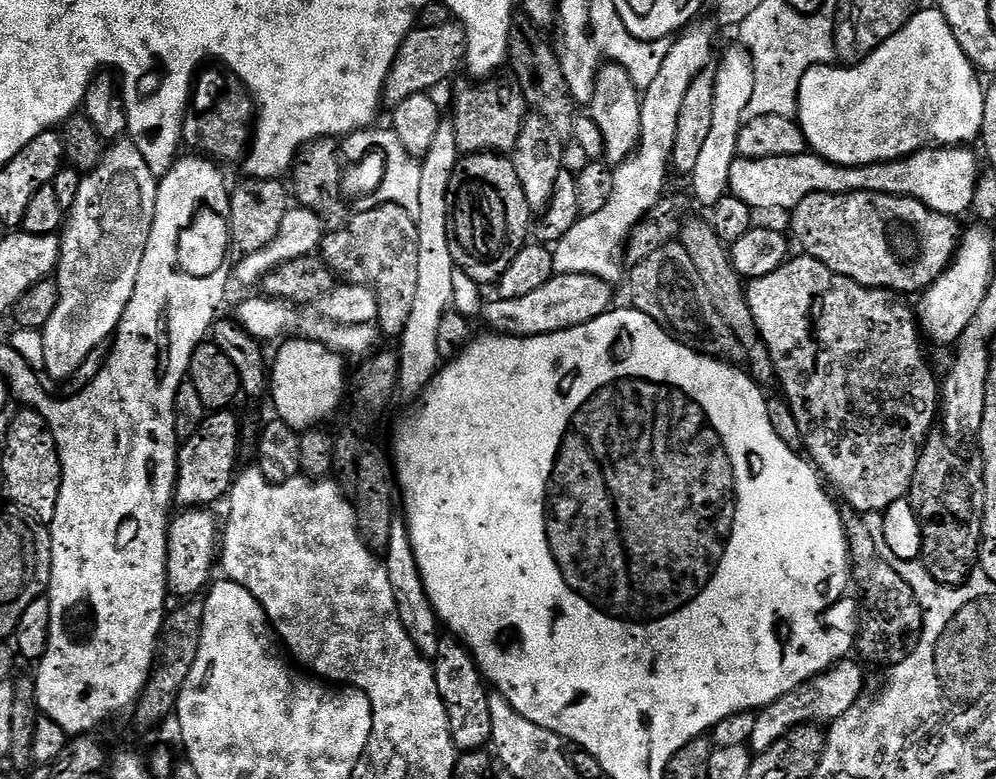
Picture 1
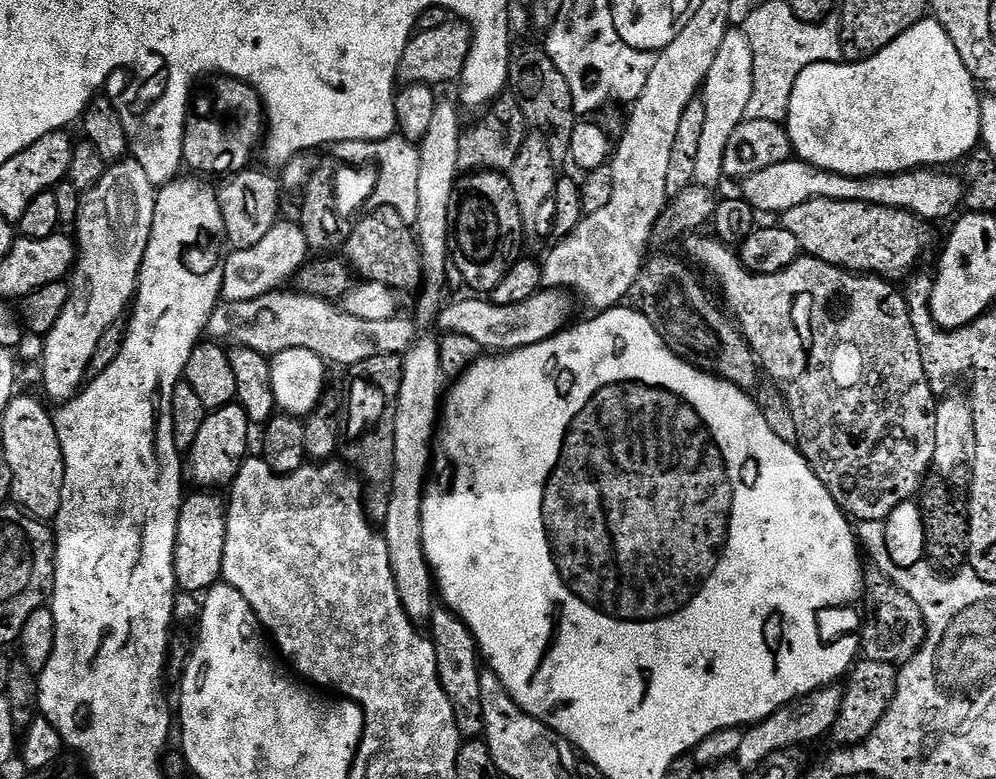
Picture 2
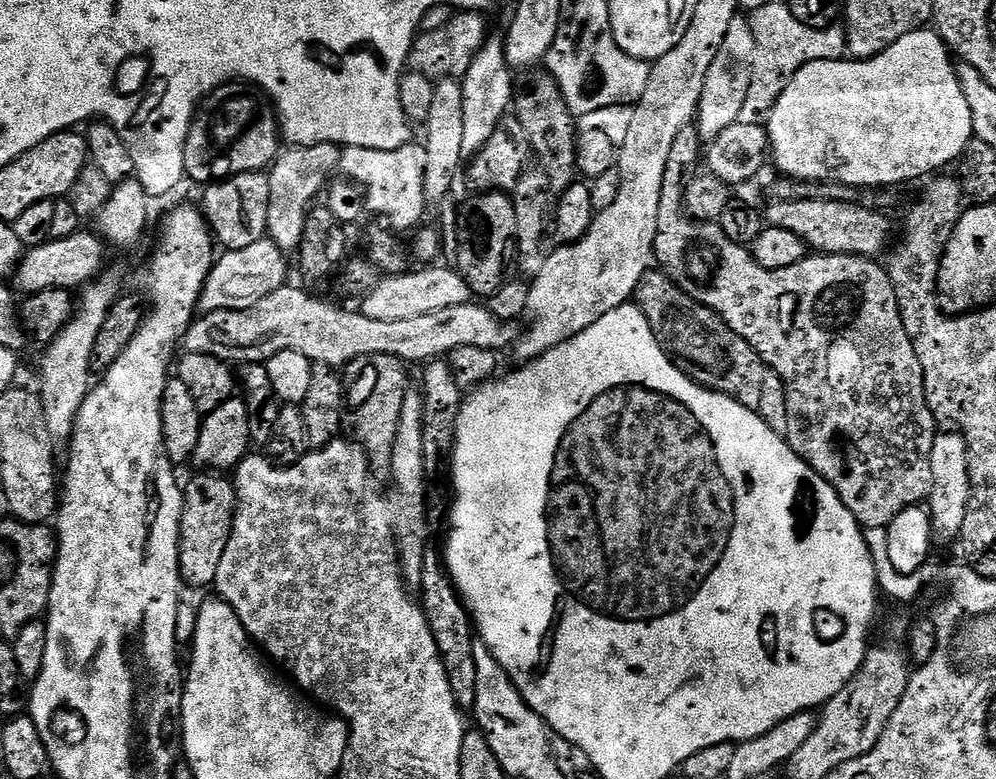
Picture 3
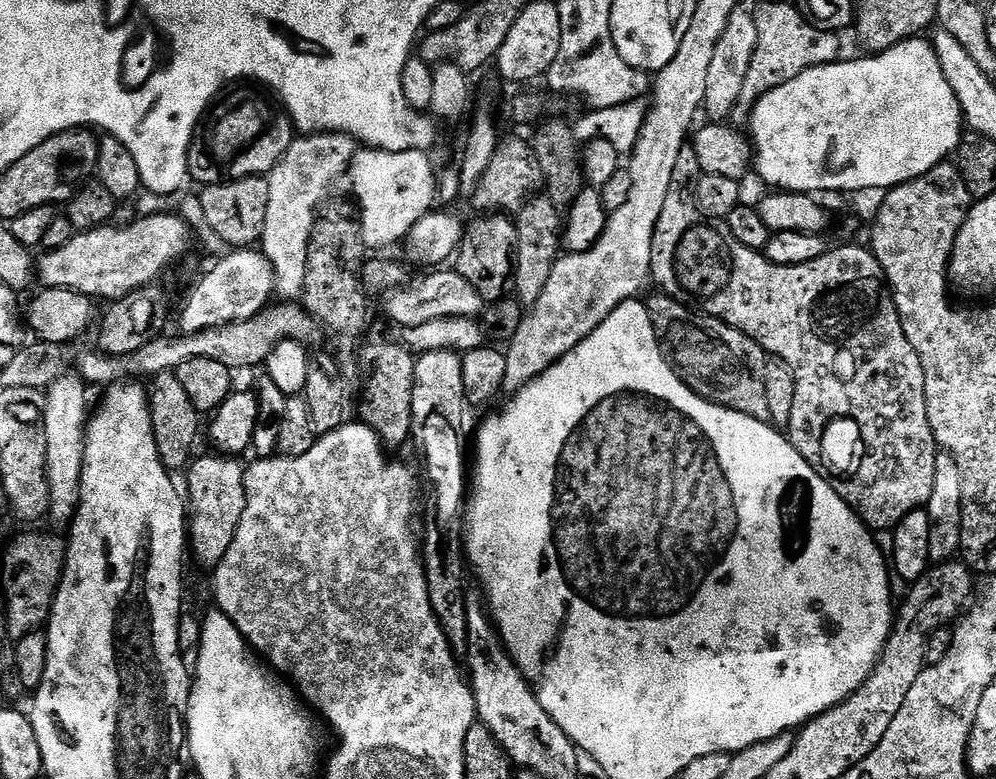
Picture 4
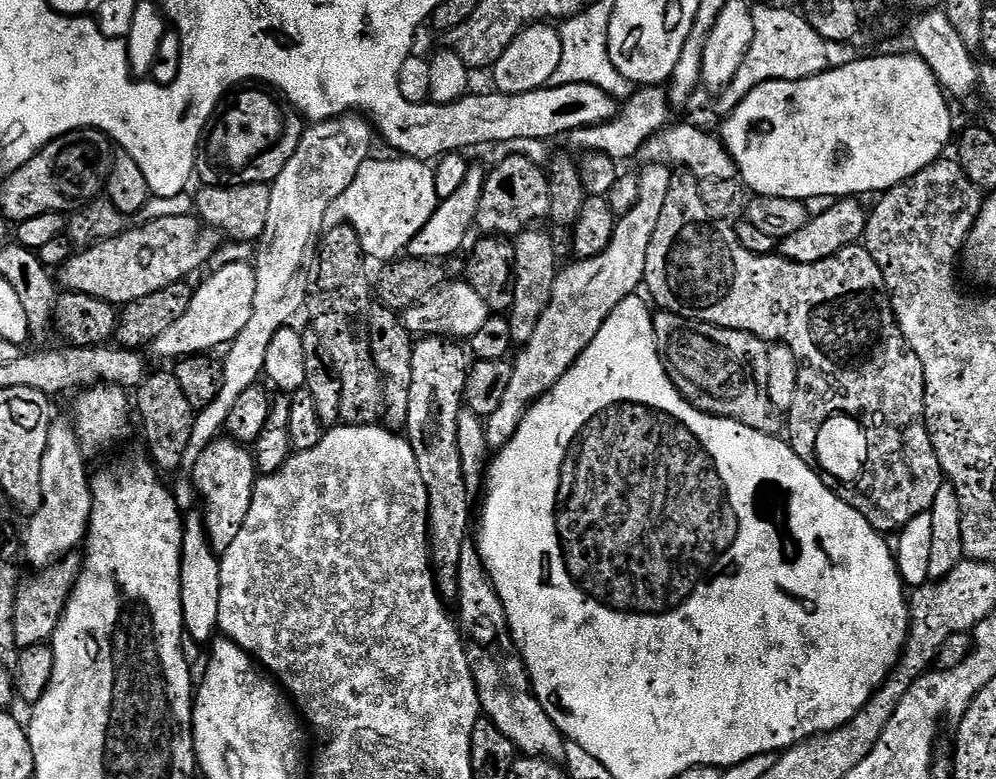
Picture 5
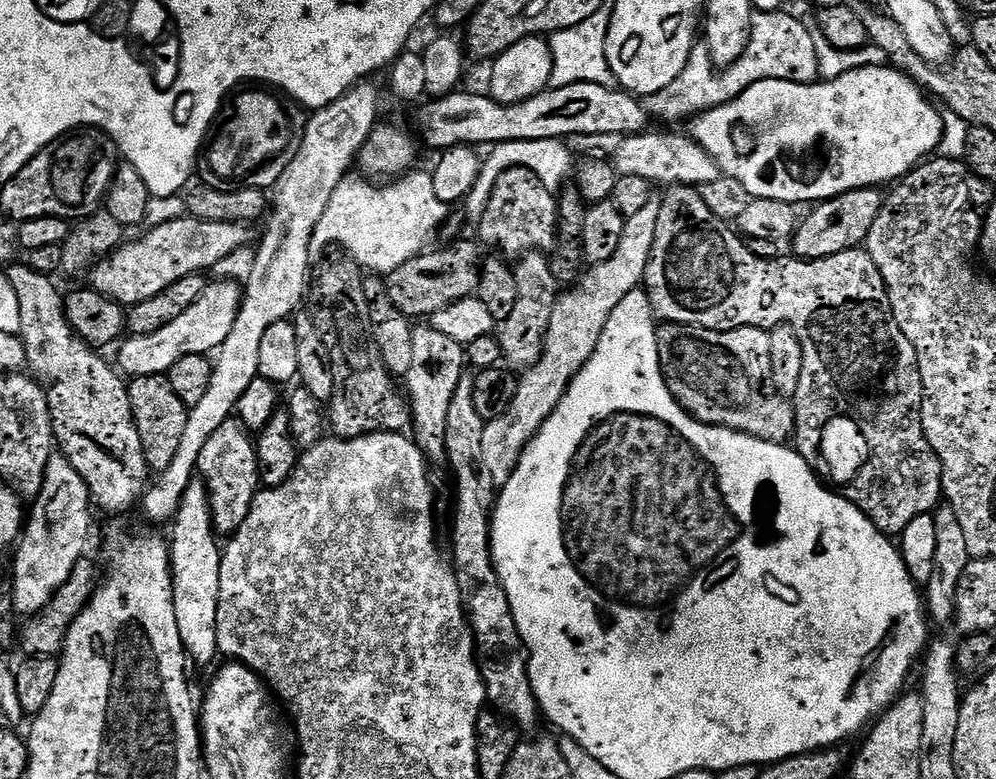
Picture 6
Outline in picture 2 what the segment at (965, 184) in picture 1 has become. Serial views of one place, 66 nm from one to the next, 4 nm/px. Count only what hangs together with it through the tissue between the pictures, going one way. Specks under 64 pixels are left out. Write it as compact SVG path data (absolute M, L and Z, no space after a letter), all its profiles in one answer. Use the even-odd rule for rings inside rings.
M793 158L766 166L756 174L744 177L743 199L748 200L757 213L794 210L807 200L837 200L838 202L866 202L874 206L890 206L912 212L922 220L944 220L962 204L964 185L959 179L947 176L947 171L932 168L913 168L911 172L891 172L885 176L843 176L815 168L805 160Z

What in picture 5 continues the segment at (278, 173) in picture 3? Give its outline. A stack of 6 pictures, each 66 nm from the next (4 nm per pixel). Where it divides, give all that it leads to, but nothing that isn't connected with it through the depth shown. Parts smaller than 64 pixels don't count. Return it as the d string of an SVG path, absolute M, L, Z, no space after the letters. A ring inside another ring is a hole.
M345 113L334 119L309 125L300 136L298 149L290 161L269 185L270 203L266 214L266 227L254 250L256 273L254 304L251 318L223 353L220 368L220 389L210 406L195 413L196 421L190 430L190 444L182 454L179 471L191 473L194 462L202 458L202 450L210 446L221 433L230 416L234 402L261 379L266 349L280 328L291 323L304 302L304 269L313 244L324 228L325 214L331 204L356 178L360 166L371 157L371 123L360 114Z

